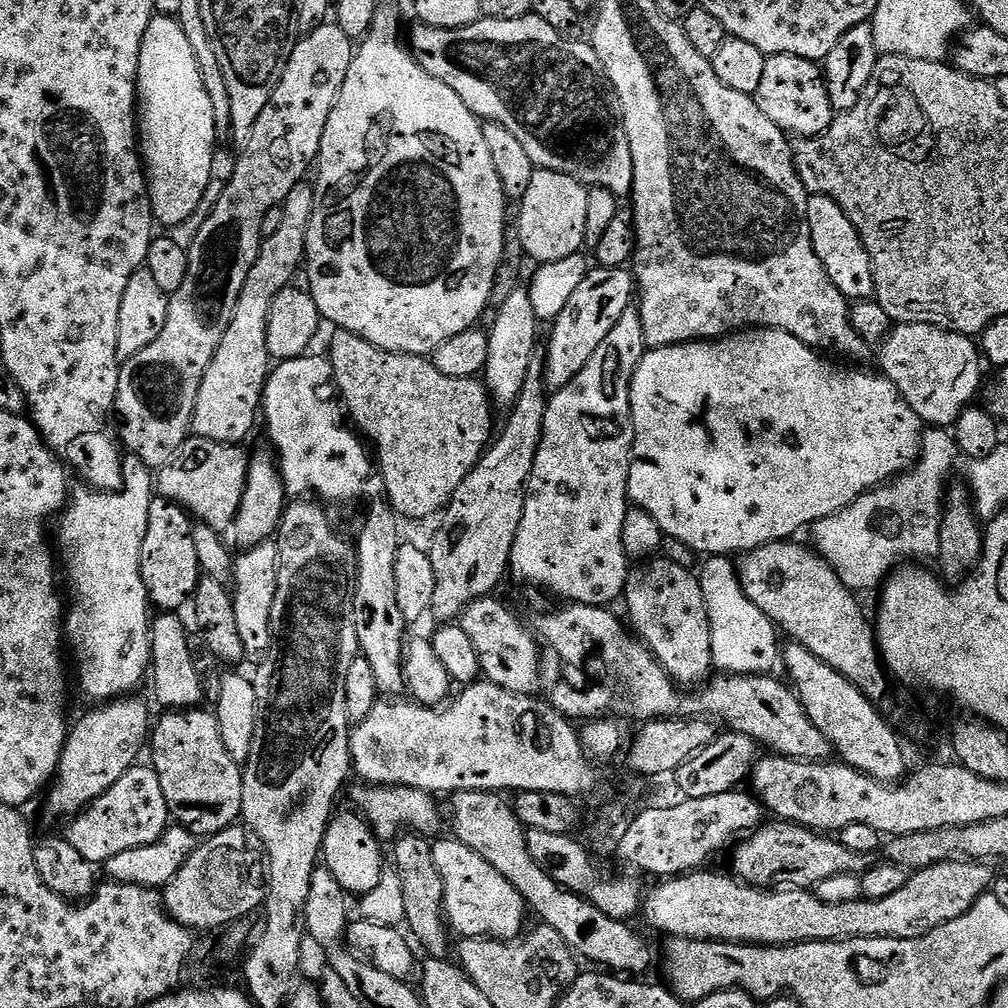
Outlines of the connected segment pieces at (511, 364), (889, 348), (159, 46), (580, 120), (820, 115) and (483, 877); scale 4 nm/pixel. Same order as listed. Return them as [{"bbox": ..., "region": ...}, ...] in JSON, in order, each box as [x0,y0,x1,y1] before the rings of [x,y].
[{"bbox":[482,286,538,409],"region":[[[524,286],[516,288],[514,294],[510,294],[510,298],[506,298],[502,310],[498,310],[496,317],[490,321],[490,327],[487,329],[488,357],[482,373],[482,380],[497,409],[511,409],[519,398],[519,392],[526,380],[530,358],[538,349],[536,327],[538,327],[538,321],[534,314],[534,308],[530,306],[528,289]]]},{"bbox":[878,324,981,429],"region":[[[896,324],[884,339],[884,343],[879,345],[878,352],[880,352],[879,371],[888,377],[889,382],[902,394],[910,410],[914,410],[914,414],[918,414],[918,418],[925,425],[951,429],[956,419],[975,401],[972,400],[975,396],[977,399],[981,391],[981,353],[969,337],[957,332],[948,332],[944,328],[935,328],[929,324]]]},{"bbox":[136,14,218,230],"region":[[[156,14],[146,26],[136,75],[136,94],[140,115],[138,140],[142,145],[152,219],[171,230],[198,210],[202,194],[206,194],[206,186],[214,178],[212,151],[218,143],[210,97],[189,39],[176,18]]]},{"bbox":[410,14,634,198],"region":[[[531,14],[513,20],[482,18],[465,28],[442,30],[416,22],[412,28],[410,51],[434,78],[446,82],[474,115],[484,122],[501,124],[522,142],[537,169],[566,174],[588,188],[605,188],[617,198],[632,195],[634,162],[626,138],[612,84],[591,43],[567,40],[542,18]]]},{"bbox":[754,54,834,138],"region":[[[790,54],[767,57],[766,70],[762,70],[762,82],[754,99],[758,110],[762,110],[762,114],[766,114],[770,122],[774,122],[774,126],[796,138],[822,134],[834,119],[824,73],[821,65],[814,60]]]},{"bbox":[432,838,526,940],"region":[[[449,838],[432,844],[434,865],[442,878],[443,913],[447,927],[460,938],[515,940],[525,931],[526,901],[482,854],[474,854],[461,840]]]}]

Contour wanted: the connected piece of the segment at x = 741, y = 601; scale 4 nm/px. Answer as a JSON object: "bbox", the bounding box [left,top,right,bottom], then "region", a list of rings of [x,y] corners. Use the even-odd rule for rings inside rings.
{"bbox":[698,556,782,676],"region":[[[710,556],[703,561],[698,568],[700,585],[702,586],[702,598],[706,598],[706,614],[710,622],[710,646],[712,647],[712,663],[721,673],[734,676],[762,676],[773,671],[775,664],[782,660],[782,644],[776,641],[778,629],[772,623],[740,586],[740,575],[733,561],[727,556]]]}

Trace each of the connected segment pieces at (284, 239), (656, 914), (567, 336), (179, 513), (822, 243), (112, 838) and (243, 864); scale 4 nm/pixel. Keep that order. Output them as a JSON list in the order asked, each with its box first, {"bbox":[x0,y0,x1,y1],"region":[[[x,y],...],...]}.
[{"bbox":[192,182,315,445],"region":[[[301,182],[286,194],[282,205],[282,223],[275,234],[260,241],[258,258],[246,274],[246,286],[238,294],[238,306],[206,374],[194,402],[192,415],[192,436],[208,438],[210,442],[243,445],[244,439],[258,424],[262,412],[264,383],[268,380],[270,357],[266,346],[266,326],[272,300],[282,294],[282,290],[293,283],[296,271],[301,271],[306,260],[306,234],[310,230],[310,218],[314,214],[315,187]]]},{"bbox":[642,860,994,946],"region":[[[947,860],[941,864],[932,864],[926,870],[911,873],[906,882],[906,886],[902,886],[902,890],[894,890],[894,894],[890,894],[881,900],[851,900],[850,902],[842,902],[841,904],[826,904],[817,899],[815,891],[812,890],[765,890],[763,888],[753,888],[751,884],[745,884],[731,875],[719,876],[716,872],[708,872],[709,870],[697,870],[695,872],[686,872],[683,876],[673,876],[665,879],[657,888],[647,889],[646,895],[642,900],[642,917],[652,928],[657,928],[660,932],[665,932],[665,937],[675,938],[681,936],[687,940],[715,940],[717,942],[727,942],[729,944],[758,944],[761,946],[779,946],[781,944],[805,944],[806,942],[826,942],[827,940],[849,940],[850,938],[898,938],[899,940],[912,940],[916,936],[924,936],[930,930],[934,930],[938,926],[942,926],[946,922],[950,922],[954,918],[962,918],[962,914],[966,914],[966,910],[970,910],[970,906],[974,906],[974,902],[980,896],[985,895],[989,891],[990,885],[994,880],[994,872],[991,872],[989,865],[984,862],[965,862],[964,860]]]},{"bbox":[544,267,634,389],"region":[[[593,267],[582,278],[578,290],[566,302],[566,310],[558,314],[556,320],[551,321],[552,337],[546,345],[547,360],[544,366],[544,383],[549,389],[565,388],[575,376],[580,373],[582,366],[590,362],[594,350],[602,346],[606,334],[614,330],[618,318],[629,311],[630,303],[634,300],[634,277],[627,267],[601,268]]]},{"bbox":[140,499,202,614],"region":[[[153,499],[150,518],[146,526],[146,538],[142,538],[140,551],[140,573],[148,591],[153,609],[164,614],[176,614],[183,604],[187,605],[196,594],[202,575],[198,562],[198,550],[192,537],[193,517],[180,505],[169,500]]]},{"bbox":[806,195,876,302],"region":[[[809,195],[806,222],[810,226],[814,254],[818,254],[818,262],[822,262],[826,274],[830,274],[830,282],[838,286],[840,293],[849,302],[873,299],[876,287],[870,256],[858,230],[852,225],[850,218],[846,218],[842,206],[838,206],[838,202],[834,202],[828,196]]]},{"bbox":[66,766,170,866],"region":[[[137,766],[130,769],[106,794],[89,804],[79,816],[71,821],[72,829],[66,838],[82,858],[94,866],[122,854],[122,850],[134,850],[138,846],[150,846],[164,836],[170,826],[166,794],[162,794],[162,782],[158,782],[156,769],[151,766]]]},{"bbox":[162,826,266,930],"region":[[[233,826],[197,843],[190,858],[186,858],[182,870],[178,870],[175,878],[162,890],[164,911],[168,913],[169,917],[177,920],[189,930],[220,927],[223,929],[233,922],[240,922],[248,918],[244,916],[250,915],[255,908],[257,911],[266,899],[266,876],[263,871],[252,872],[252,867],[256,864],[256,856],[252,853],[248,840],[250,841],[249,833],[243,827]]]}]

